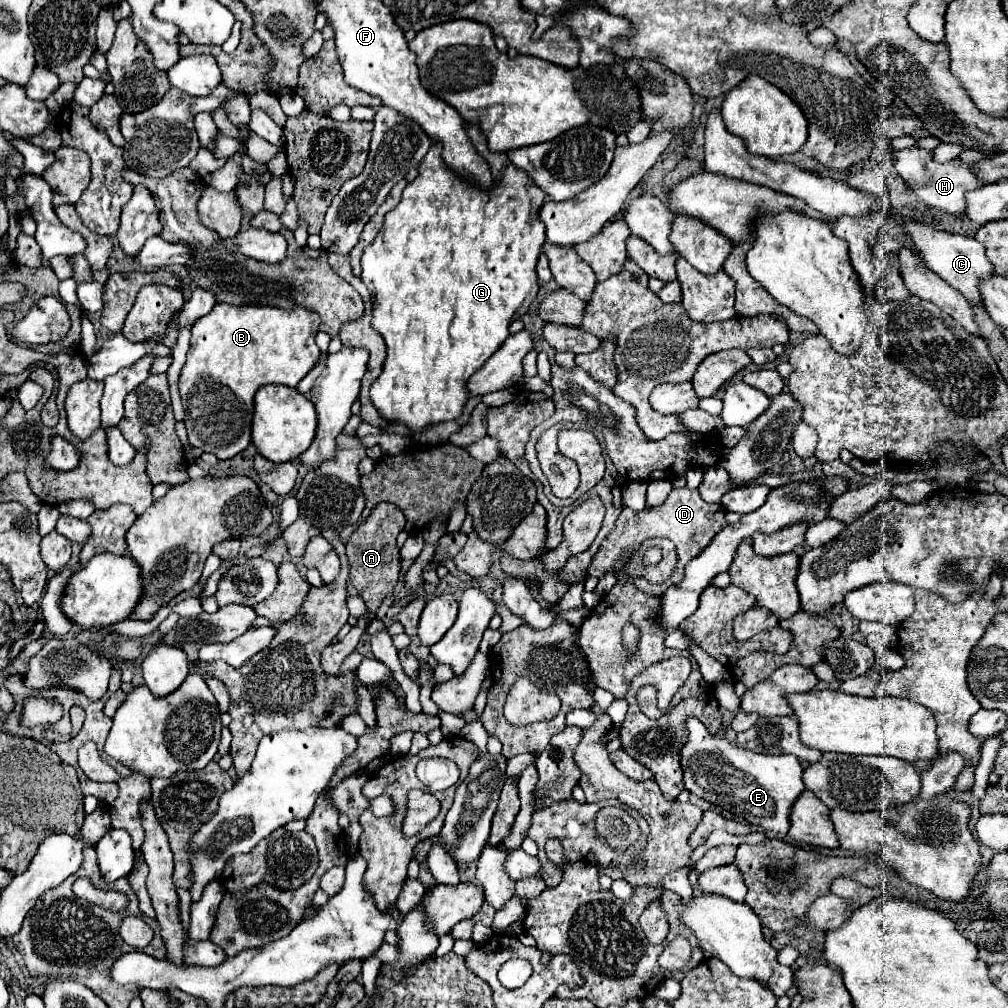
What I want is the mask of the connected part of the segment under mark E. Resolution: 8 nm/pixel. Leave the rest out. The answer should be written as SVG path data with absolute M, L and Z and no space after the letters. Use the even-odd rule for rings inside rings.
M691 716L687 718L687 744L681 750L681 770L685 790L727 810L743 816L749 824L763 826L769 832L785 834L789 830L789 808L805 790L801 780L803 768L791 754L771 756L731 744L725 736L711 734L707 726Z

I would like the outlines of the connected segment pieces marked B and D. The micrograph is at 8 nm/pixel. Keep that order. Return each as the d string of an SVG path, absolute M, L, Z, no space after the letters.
M217 304L207 316L199 318L191 328L191 348L179 376L179 394L185 408L185 426L191 446L201 448L203 452L213 452L219 460L229 460L243 452L251 444L255 392L265 384L297 386L319 360L321 350L315 344L317 330L319 316L305 308L279 310L267 306L235 308L229 304Z
M673 488L671 494L667 496L667 500L657 506L657 508L649 508L645 512L633 512L631 508L623 508L623 512L619 514L619 520L613 528L613 532L607 536L607 540L603 540L599 552L593 556L591 560L591 566L589 566L589 574L591 576L605 576L607 572L611 572L617 564L619 564L619 558L621 554L627 554L625 556L625 562L621 564L621 568L615 572L615 578L617 580L627 580L627 572L625 572L625 566L629 564L629 560L635 556L635 552L641 548L641 544L649 538L669 538L671 542L675 542L677 546L677 554L679 554L679 564L677 564L677 570L673 574L671 580L667 580L665 584L651 584L647 582L645 578L633 578L633 584L649 594L649 596L659 596L663 594L669 586L673 584L679 584L684 578L685 565L699 556L699 552L703 552L703 548L707 548L711 544L711 540L717 536L717 532L721 532L723 528L727 528L727 520L725 520L725 510L721 504L707 504L701 500L699 496L699 490L689 490L689 488Z

